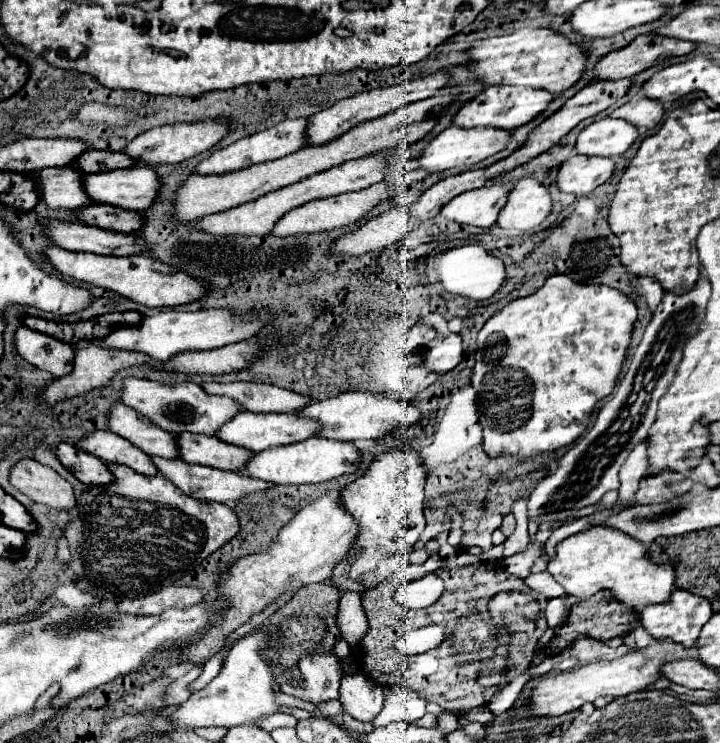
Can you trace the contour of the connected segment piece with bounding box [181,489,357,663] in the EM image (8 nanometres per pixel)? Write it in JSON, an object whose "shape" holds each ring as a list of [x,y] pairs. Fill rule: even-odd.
{"shape":[[[341,489],[315,499],[279,531],[269,551],[241,557],[235,565],[229,567],[227,575],[221,577],[221,595],[231,601],[229,611],[223,613],[221,623],[211,627],[199,643],[187,647],[187,651],[181,655],[181,661],[187,659],[191,663],[203,663],[223,645],[231,631],[235,631],[241,623],[247,623],[253,613],[265,609],[287,589],[299,589],[303,585],[329,581],[333,577],[333,567],[345,559],[353,539],[357,539],[357,521],[349,517],[349,511],[345,511],[339,497]]]}

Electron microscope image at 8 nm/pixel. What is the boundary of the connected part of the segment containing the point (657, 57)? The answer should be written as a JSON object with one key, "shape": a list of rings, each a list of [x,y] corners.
{"shape":[[[655,33],[635,37],[627,47],[609,51],[601,57],[593,69],[593,81],[617,81],[627,79],[655,63],[661,63],[673,55],[685,55],[695,49],[691,41],[679,41],[671,37],[661,37]]]}

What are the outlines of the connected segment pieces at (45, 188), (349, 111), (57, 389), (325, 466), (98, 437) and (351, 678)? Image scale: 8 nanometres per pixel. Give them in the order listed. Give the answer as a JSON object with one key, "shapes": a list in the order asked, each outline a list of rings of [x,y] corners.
{"shapes":[[[[51,167],[37,171],[37,181],[41,183],[41,201],[47,209],[77,209],[91,205],[83,187],[81,171],[69,167]]],[[[437,73],[437,75],[431,75],[431,77],[425,77],[425,79],[417,79],[417,81],[407,81],[407,83],[401,83],[401,85],[395,85],[395,87],[385,87],[385,89],[373,89],[373,91],[365,91],[361,95],[355,95],[355,97],[349,97],[345,101],[339,101],[337,105],[329,107],[329,109],[323,109],[315,115],[311,115],[307,119],[307,129],[305,129],[305,145],[325,145],[325,143],[331,143],[333,139],[341,137],[345,131],[349,131],[351,127],[359,125],[359,123],[365,123],[365,121],[371,121],[371,119],[377,119],[385,113],[393,113],[395,109],[407,105],[407,103],[415,103],[415,101],[421,101],[421,99],[427,99],[427,97],[433,97],[437,89],[445,87],[447,83],[447,75],[445,73]]],[[[89,345],[85,349],[79,349],[75,353],[75,361],[73,361],[73,371],[65,377],[55,377],[53,383],[49,383],[49,387],[45,387],[45,403],[49,403],[49,407],[53,407],[53,403],[57,403],[57,399],[71,399],[73,395],[81,395],[87,393],[95,387],[103,387],[119,369],[131,367],[131,365],[141,365],[147,363],[149,357],[143,353],[135,353],[135,351],[115,351],[115,349],[101,349],[97,345]]],[[[305,439],[299,443],[291,443],[285,447],[271,447],[265,451],[255,453],[245,467],[239,471],[245,477],[261,479],[267,483],[285,483],[285,485],[301,485],[301,483],[319,483],[319,481],[329,481],[345,473],[353,473],[357,469],[361,453],[345,441],[331,441],[331,439]]],[[[91,431],[85,439],[81,439],[77,447],[91,455],[97,455],[107,463],[123,463],[143,475],[157,473],[157,467],[151,463],[149,455],[145,455],[141,449],[133,447],[127,439],[111,431]]],[[[345,675],[341,679],[341,697],[339,701],[345,707],[345,713],[359,721],[373,721],[383,709],[385,691],[379,683],[373,683],[367,675]]]]}

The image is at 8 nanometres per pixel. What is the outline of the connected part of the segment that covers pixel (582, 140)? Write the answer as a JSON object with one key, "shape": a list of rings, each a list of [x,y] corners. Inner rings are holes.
{"shape":[[[605,117],[581,129],[575,141],[575,151],[579,155],[597,155],[613,157],[627,151],[627,147],[639,137],[637,127],[629,125],[623,119]]]}

